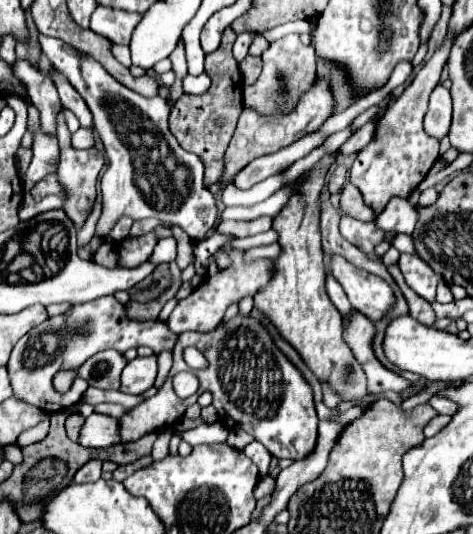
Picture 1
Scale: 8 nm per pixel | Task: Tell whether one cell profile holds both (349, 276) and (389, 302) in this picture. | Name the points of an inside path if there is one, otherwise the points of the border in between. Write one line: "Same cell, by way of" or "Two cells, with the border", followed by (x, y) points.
Same cell, by way of (376, 303)

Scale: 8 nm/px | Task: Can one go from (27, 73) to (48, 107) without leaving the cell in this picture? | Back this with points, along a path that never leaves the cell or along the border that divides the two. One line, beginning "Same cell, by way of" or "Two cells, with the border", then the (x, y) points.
Same cell, by way of (39, 100)

